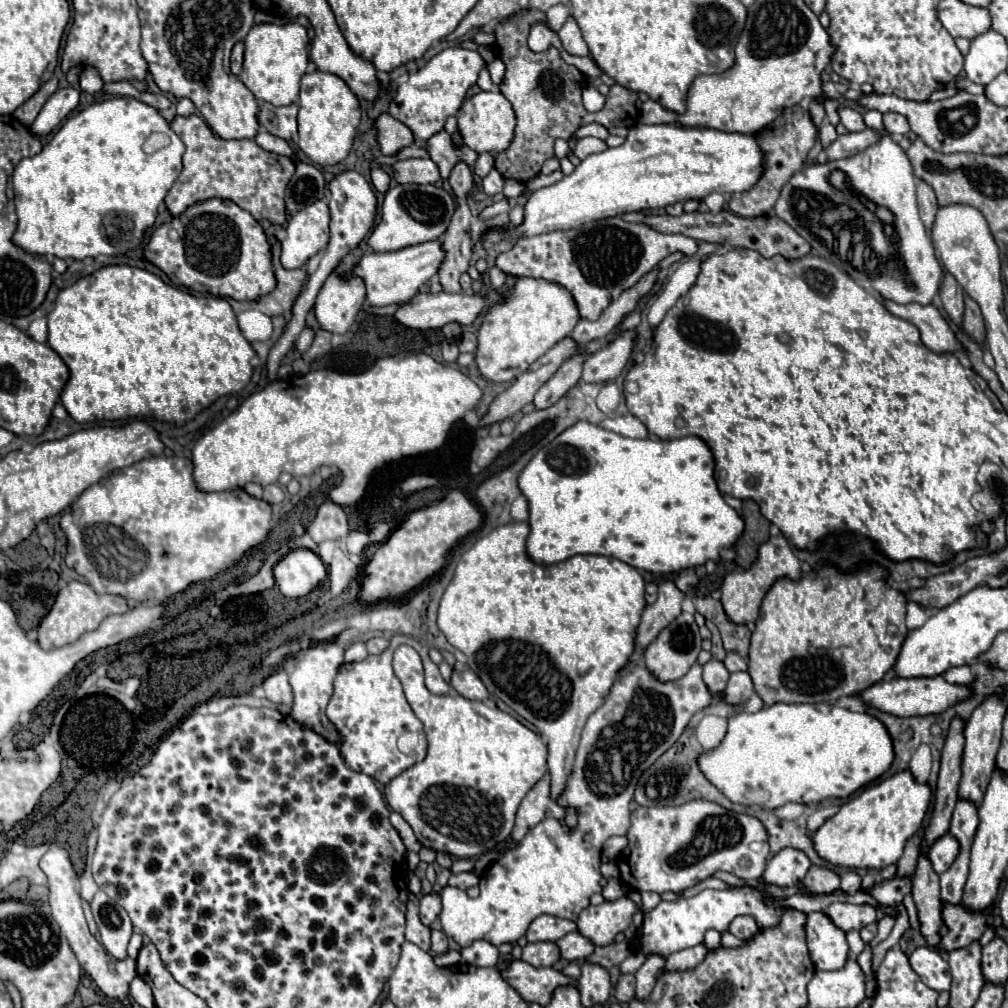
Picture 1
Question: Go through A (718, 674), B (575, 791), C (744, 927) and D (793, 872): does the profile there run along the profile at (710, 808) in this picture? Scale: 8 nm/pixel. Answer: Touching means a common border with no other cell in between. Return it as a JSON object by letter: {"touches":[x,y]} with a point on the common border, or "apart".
{"A":"apart","B":{"touches":[630,821]},"C":"apart","D":{"touches":[764,869]}}

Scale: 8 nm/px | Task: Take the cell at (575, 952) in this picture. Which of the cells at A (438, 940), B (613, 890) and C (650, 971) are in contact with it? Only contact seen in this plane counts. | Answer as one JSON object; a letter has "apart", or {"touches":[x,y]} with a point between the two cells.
{"A":"apart","B":"apart","C":"apart"}

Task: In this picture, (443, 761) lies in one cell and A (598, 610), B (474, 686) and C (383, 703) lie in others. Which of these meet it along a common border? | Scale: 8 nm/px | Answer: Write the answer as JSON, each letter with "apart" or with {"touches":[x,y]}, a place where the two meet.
{"A":{"touches":[537,732]},"B":{"touches":[469,699]},"C":{"touches":[409,703]}}

